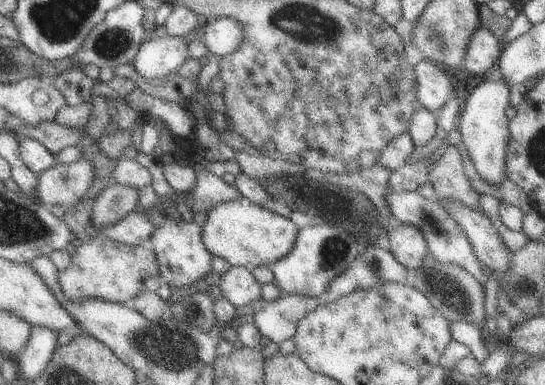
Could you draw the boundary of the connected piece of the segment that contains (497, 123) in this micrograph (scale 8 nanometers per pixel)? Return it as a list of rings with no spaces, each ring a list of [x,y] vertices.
[[[496,78],[494,82],[481,84],[470,95],[463,97],[462,112],[457,124],[463,144],[467,148],[477,174],[495,186],[501,184],[508,177],[506,156],[510,139],[508,127],[510,120],[505,115],[505,110],[509,106],[509,86],[502,79]]]

